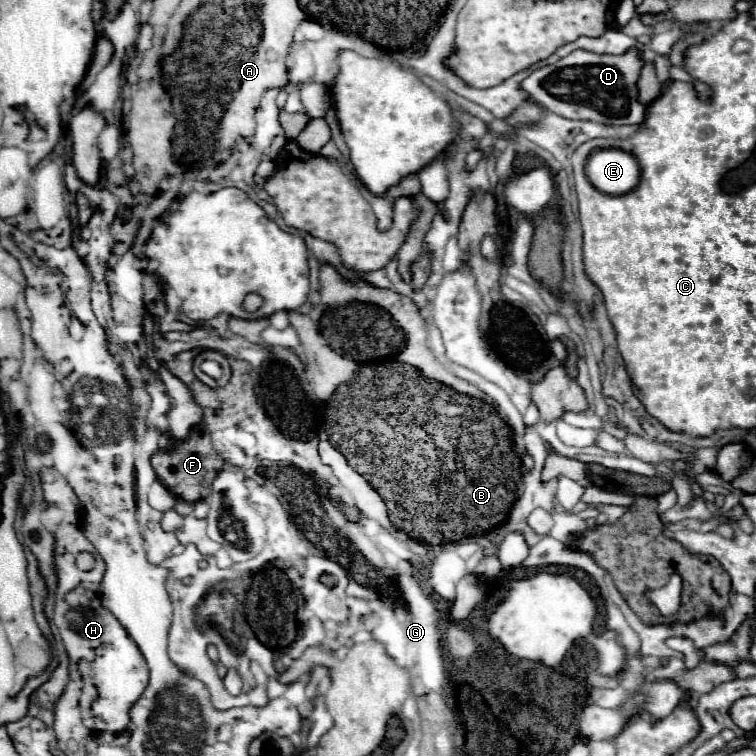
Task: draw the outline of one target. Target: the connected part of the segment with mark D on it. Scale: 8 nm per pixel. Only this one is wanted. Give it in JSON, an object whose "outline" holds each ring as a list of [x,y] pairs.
{"outline":[[[630,48],[620,56],[574,50],[556,64],[534,70],[524,80],[524,90],[532,96],[532,100],[564,118],[590,120],[608,126],[642,124],[648,110],[648,106],[638,100],[638,78],[644,64],[646,62],[638,48]]]}

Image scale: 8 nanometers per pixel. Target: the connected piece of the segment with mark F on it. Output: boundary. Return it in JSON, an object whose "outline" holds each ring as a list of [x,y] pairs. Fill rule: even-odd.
{"outline":[[[192,436],[190,440],[178,442],[174,446],[174,450],[152,456],[152,466],[154,466],[154,472],[158,474],[158,478],[170,488],[170,492],[174,496],[188,500],[188,502],[198,502],[208,496],[212,480],[224,468],[224,460],[212,448],[212,442],[194,442],[194,436]]]}

